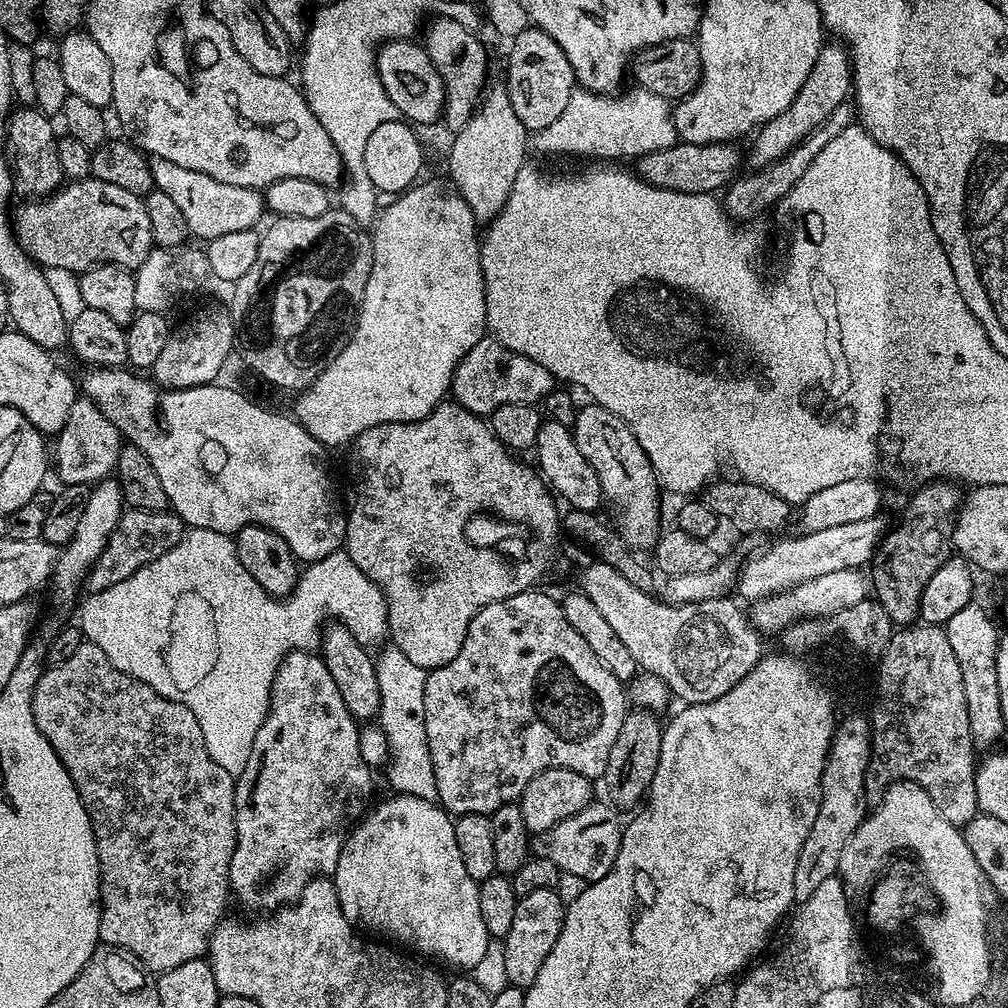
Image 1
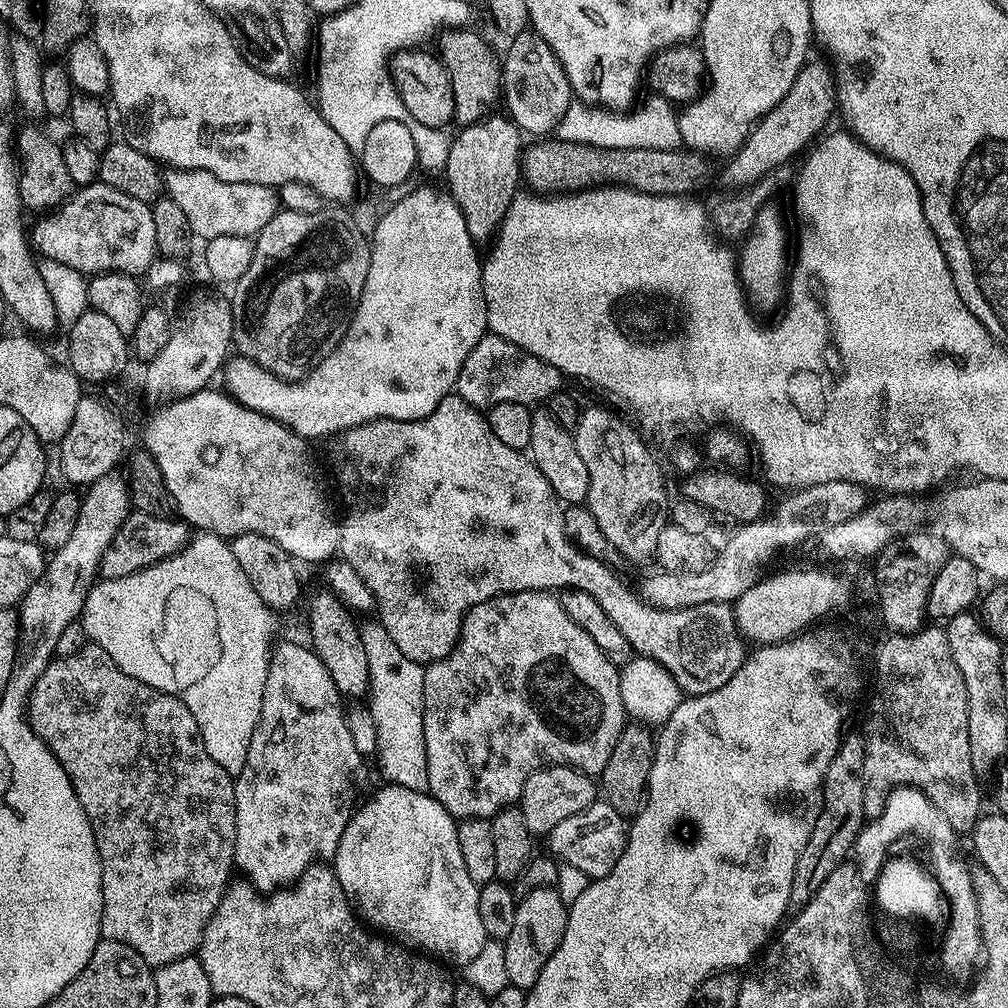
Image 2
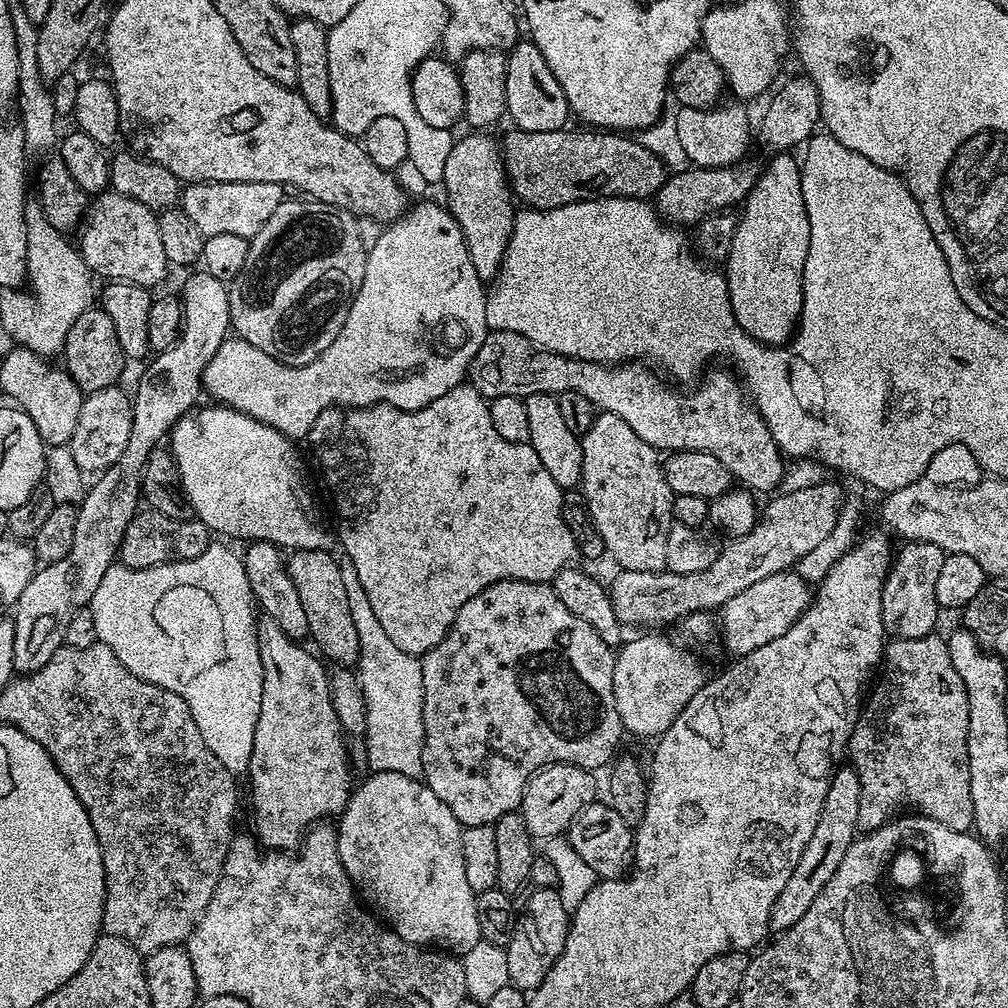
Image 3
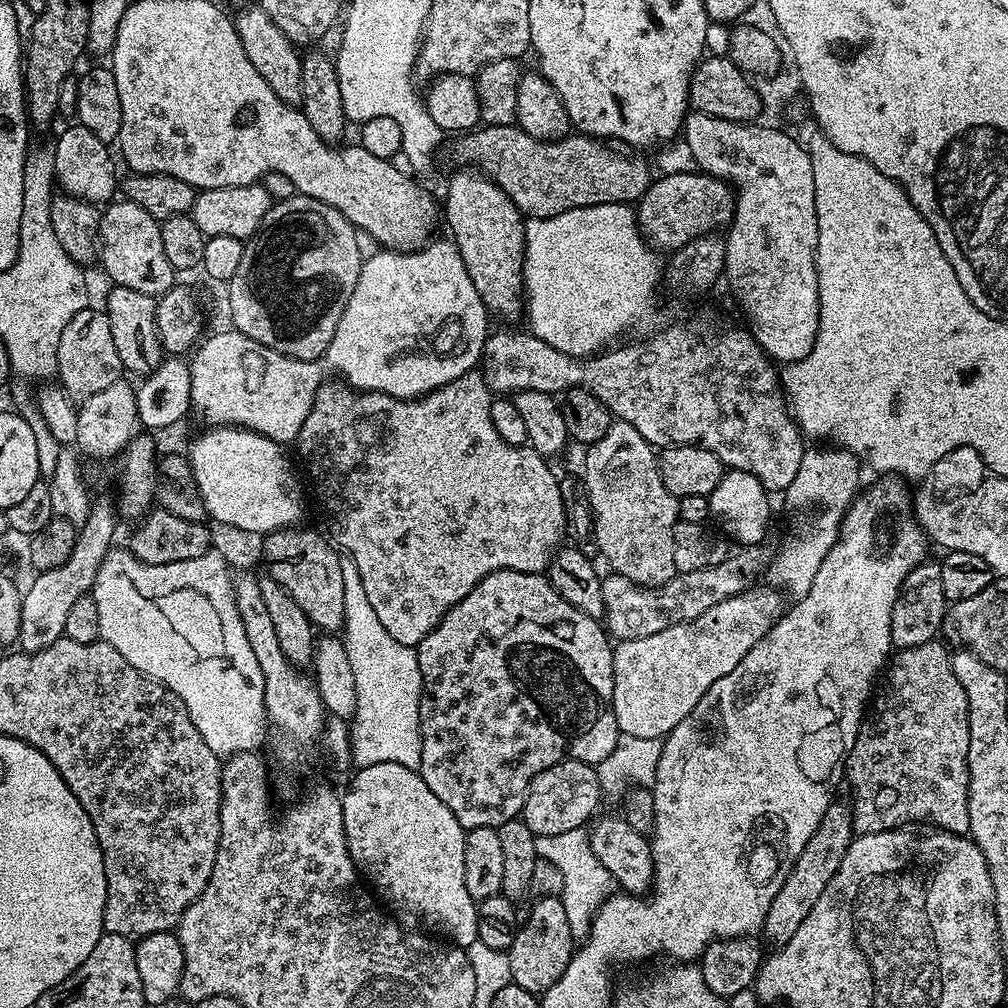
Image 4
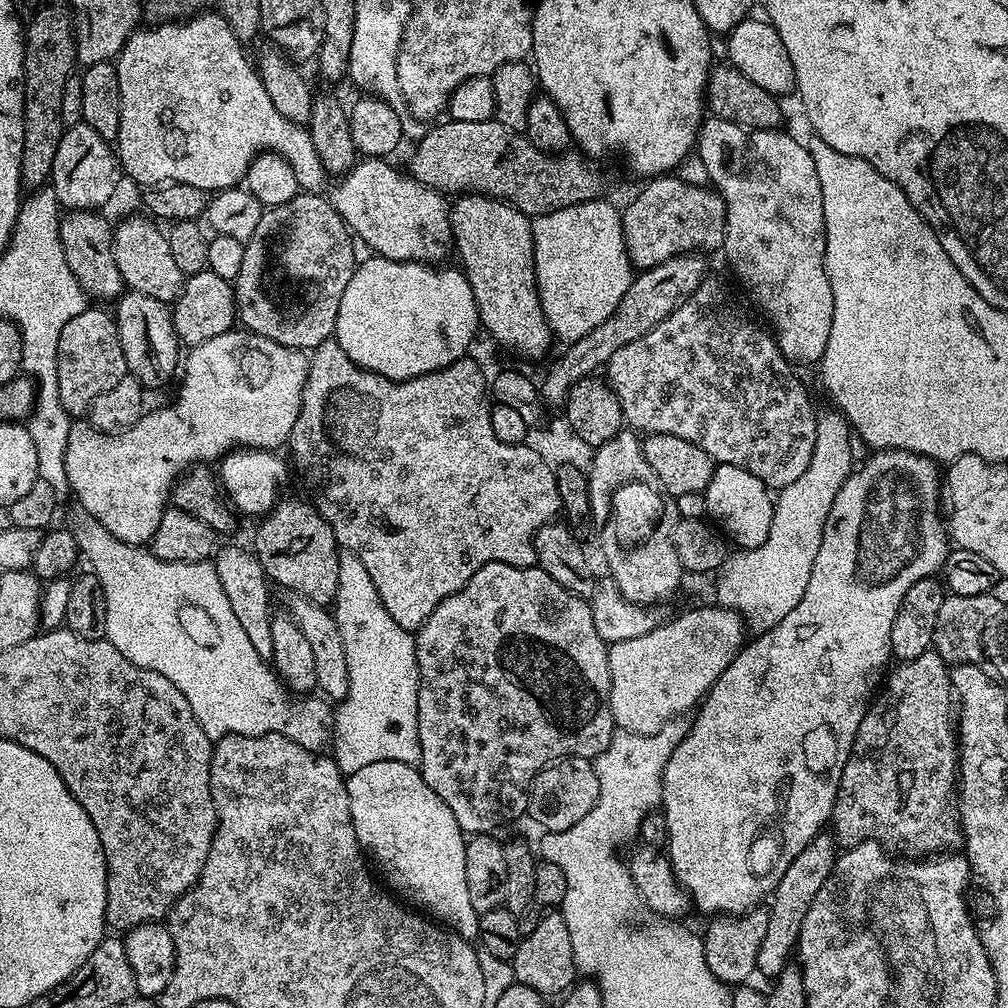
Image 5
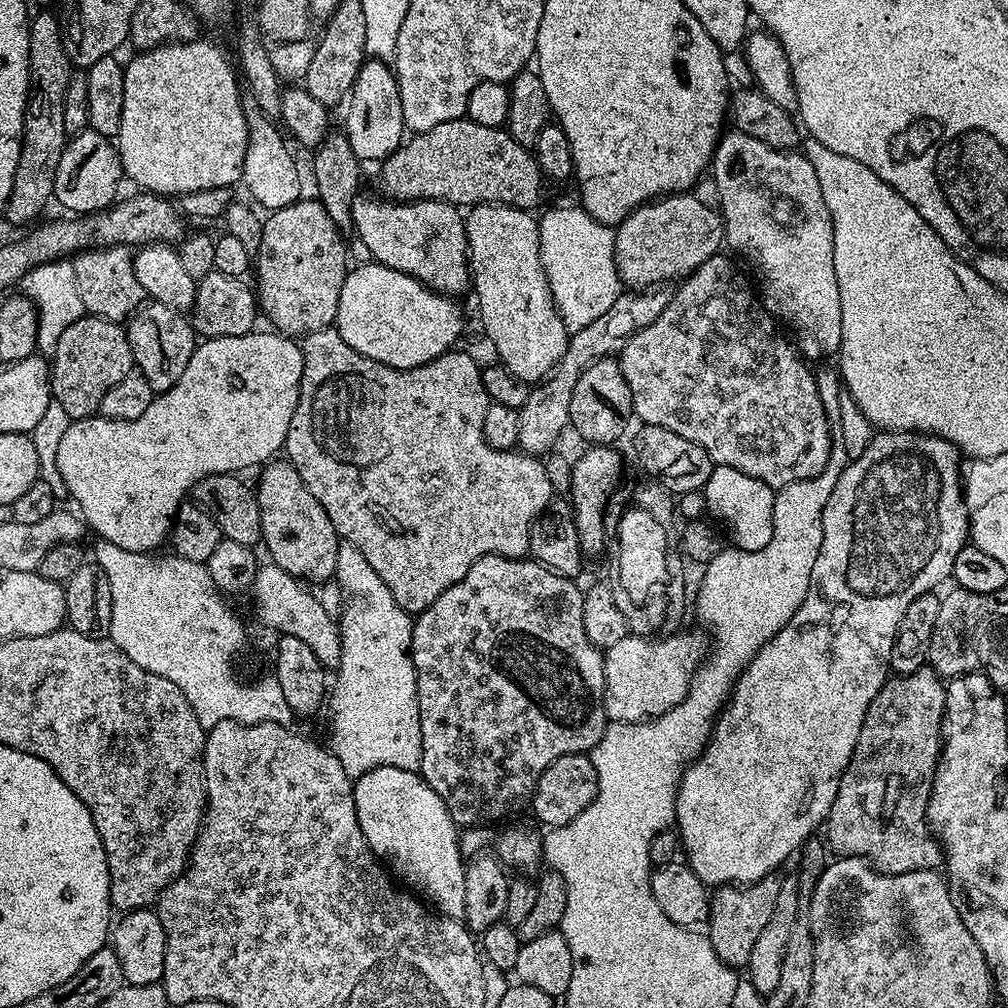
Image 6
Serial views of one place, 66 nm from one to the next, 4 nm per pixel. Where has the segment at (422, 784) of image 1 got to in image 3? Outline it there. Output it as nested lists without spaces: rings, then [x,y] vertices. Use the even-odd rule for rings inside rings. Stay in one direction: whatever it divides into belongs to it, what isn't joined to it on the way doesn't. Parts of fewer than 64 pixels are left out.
[[[341,559],[340,573],[342,582],[346,582],[350,614],[354,614],[354,627],[358,629],[358,675],[362,694],[366,698],[366,730],[362,743],[368,751],[369,769],[372,772],[397,772],[423,777],[424,687],[420,660],[406,654],[406,650],[398,650],[386,630],[382,630],[378,618],[374,618],[374,610],[370,610],[370,598],[366,598],[366,590],[362,590],[362,582],[358,582],[354,562]]]

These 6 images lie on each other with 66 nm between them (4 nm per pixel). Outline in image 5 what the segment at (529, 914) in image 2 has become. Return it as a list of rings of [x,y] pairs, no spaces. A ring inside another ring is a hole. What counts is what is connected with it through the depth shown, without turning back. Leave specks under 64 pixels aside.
[[[548,910],[537,919],[534,930],[522,937],[518,950],[510,961],[515,983],[530,986],[539,996],[559,997],[573,987],[578,973],[574,962],[574,946],[570,946],[570,930],[566,930],[563,915],[556,910]]]

